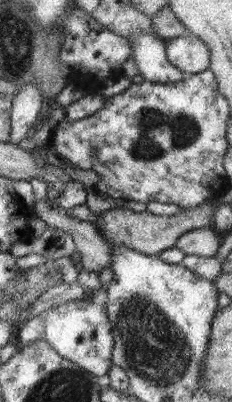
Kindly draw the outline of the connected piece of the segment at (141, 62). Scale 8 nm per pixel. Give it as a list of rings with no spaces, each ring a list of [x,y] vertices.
[[[137,34],[129,39],[132,59],[145,81],[173,84],[182,81],[187,74],[173,66],[166,57],[166,44],[155,34]]]

